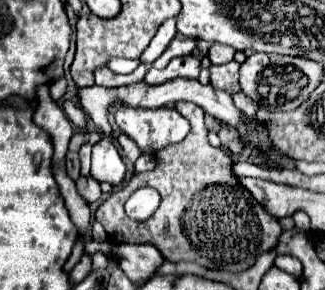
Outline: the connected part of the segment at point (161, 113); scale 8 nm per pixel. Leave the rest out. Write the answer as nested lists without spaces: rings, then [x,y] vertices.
[[[123,104],[115,112],[115,122],[125,136],[137,142],[143,154],[155,154],[189,134],[189,122],[169,106],[131,108]]]

